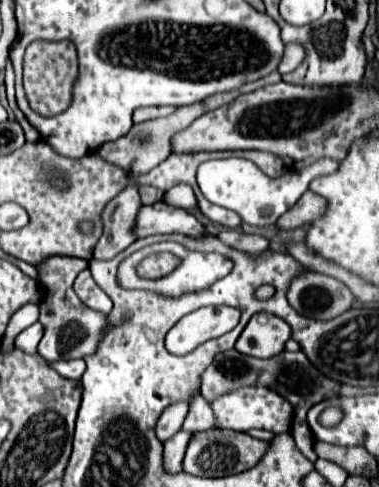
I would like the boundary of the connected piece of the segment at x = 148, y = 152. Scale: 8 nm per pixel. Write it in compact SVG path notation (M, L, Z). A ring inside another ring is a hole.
M273 71L271 75L267 75L267 77L263 77L263 79L257 79L257 81L253 81L253 83L243 85L241 89L211 95L211 97L207 97L207 99L201 101L201 103L193 103L193 105L187 105L187 107L179 107L177 111L175 111L173 107L143 107L143 109L137 109L135 115L133 115L133 121L139 123L139 125L133 125L131 131L129 131L127 135L123 135L121 139L111 141L111 143L103 143L103 145L97 149L97 153L99 153L103 159L107 159L109 163L115 163L115 165L119 165L119 167L123 167L123 169L127 169L127 171L147 173L147 171L151 171L153 167L157 167L163 159L167 159L167 157L173 153L173 149L171 149L173 135L177 135L177 131L183 131L185 127L189 127L189 123L193 123L193 119L205 115L205 111L213 111L213 109L217 109L217 107L221 107L221 105L231 103L233 99L237 99L239 95L243 95L243 93L247 93L247 91L255 91L255 89L259 89L259 87L273 85L273 83L279 83L279 81L281 81L279 71ZM155 117L161 117L161 119L155 119ZM147 119L151 119L151 121L147 121ZM141 121L145 121L145 123L141 123Z

